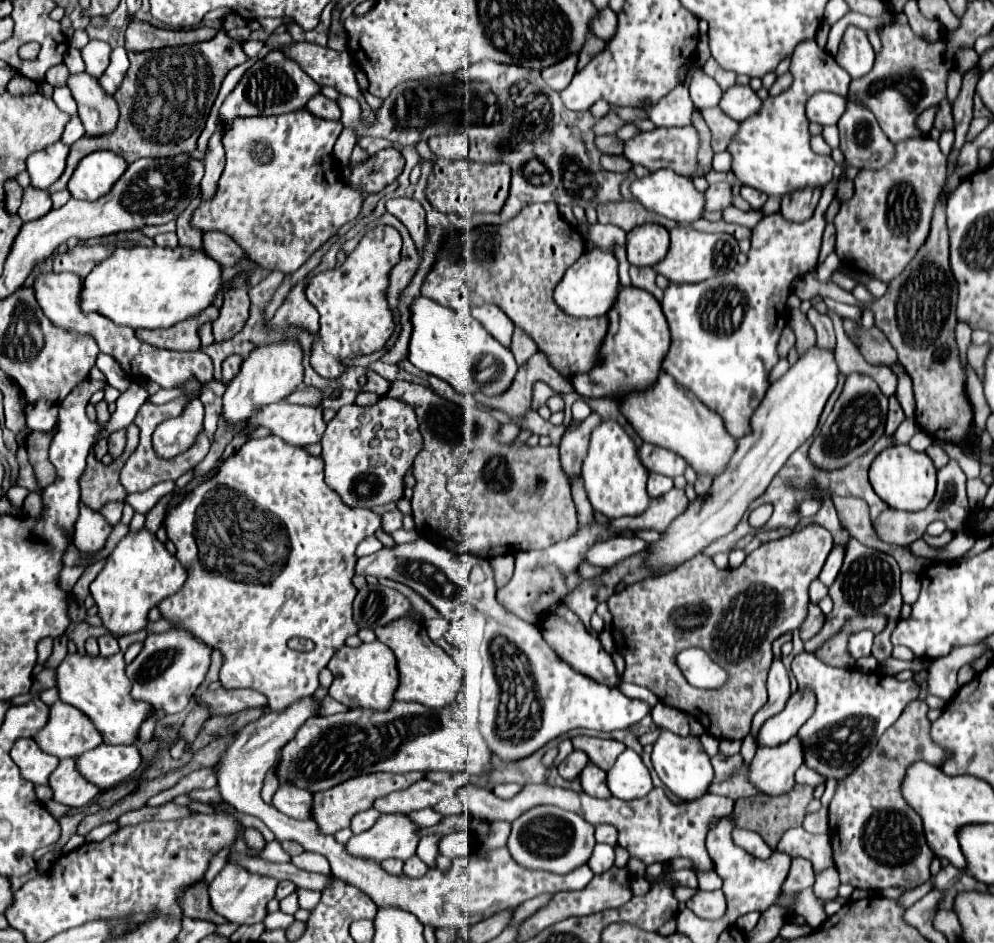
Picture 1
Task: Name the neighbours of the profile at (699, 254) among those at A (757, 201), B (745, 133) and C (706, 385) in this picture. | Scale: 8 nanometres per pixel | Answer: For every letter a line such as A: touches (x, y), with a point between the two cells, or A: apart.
A: apart
B: apart
C: touches (703, 280)

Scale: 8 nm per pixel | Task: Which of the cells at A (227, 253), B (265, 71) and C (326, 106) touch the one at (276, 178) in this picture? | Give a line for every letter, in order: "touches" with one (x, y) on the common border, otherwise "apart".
A: touches (231, 239)
B: touches (263, 115)
C: touches (320, 117)

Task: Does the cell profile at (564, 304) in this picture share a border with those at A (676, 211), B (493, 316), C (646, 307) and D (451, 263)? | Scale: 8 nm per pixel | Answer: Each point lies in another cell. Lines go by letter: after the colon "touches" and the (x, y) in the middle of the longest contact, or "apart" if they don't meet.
A: apart
B: apart
C: touches (614, 301)
D: touches (559, 307)

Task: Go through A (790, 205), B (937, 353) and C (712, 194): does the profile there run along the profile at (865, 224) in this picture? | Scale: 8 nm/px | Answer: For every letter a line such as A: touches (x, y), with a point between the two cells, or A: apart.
A: apart
B: touches (918, 247)
C: apart

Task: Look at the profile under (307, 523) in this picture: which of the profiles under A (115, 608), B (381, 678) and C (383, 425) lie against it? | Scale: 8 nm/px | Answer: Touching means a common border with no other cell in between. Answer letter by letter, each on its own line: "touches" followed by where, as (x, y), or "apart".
A: touches (185, 580)
B: touches (333, 655)
C: touches (337, 492)

